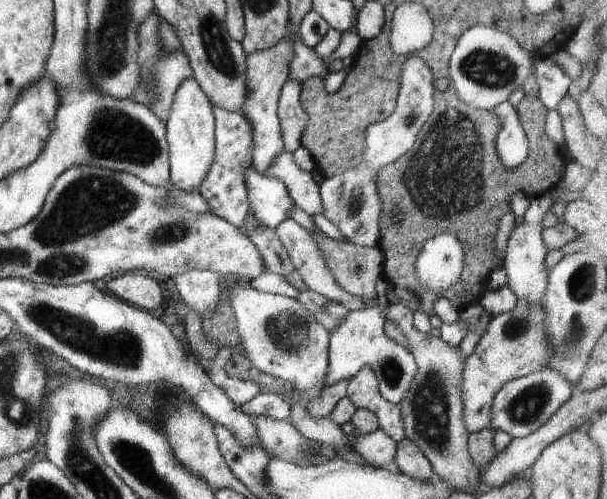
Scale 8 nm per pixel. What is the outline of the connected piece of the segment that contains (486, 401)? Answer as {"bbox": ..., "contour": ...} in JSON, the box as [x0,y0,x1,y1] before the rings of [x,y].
{"bbox":[462,303,554,435],"contour":[[[517,303],[513,311],[490,318],[479,343],[465,360],[462,371],[462,404],[464,424],[469,435],[488,427],[495,394],[507,382],[543,369],[554,352],[546,341],[542,305]]]}

